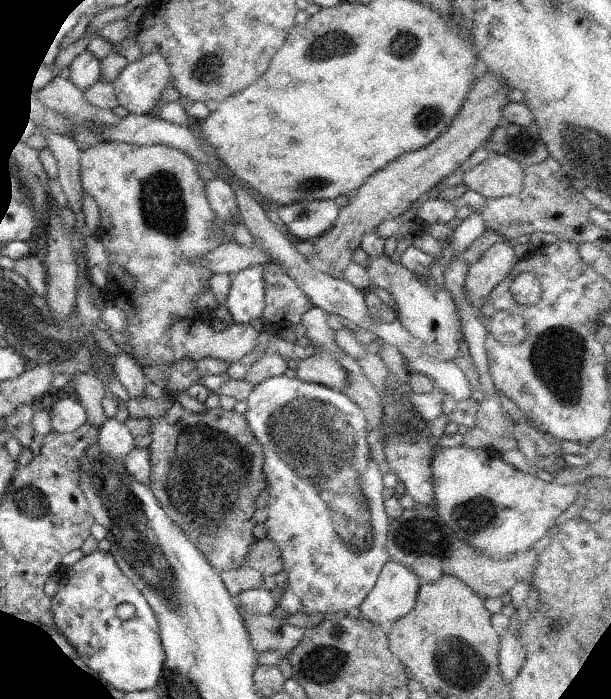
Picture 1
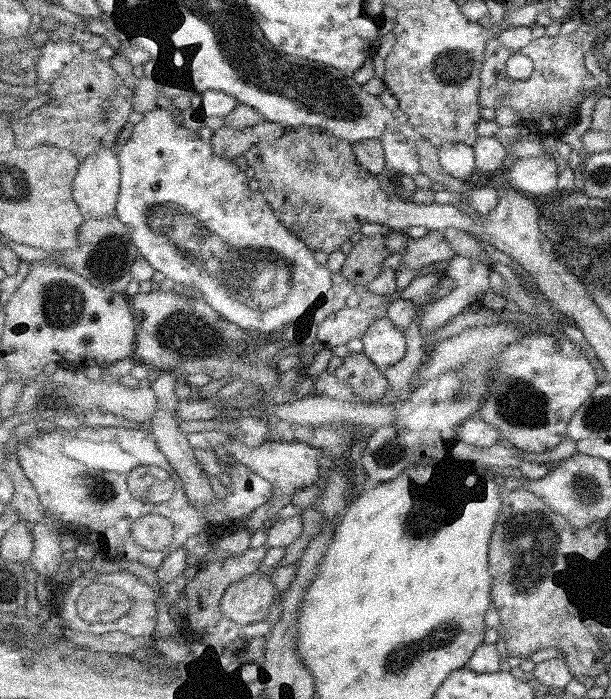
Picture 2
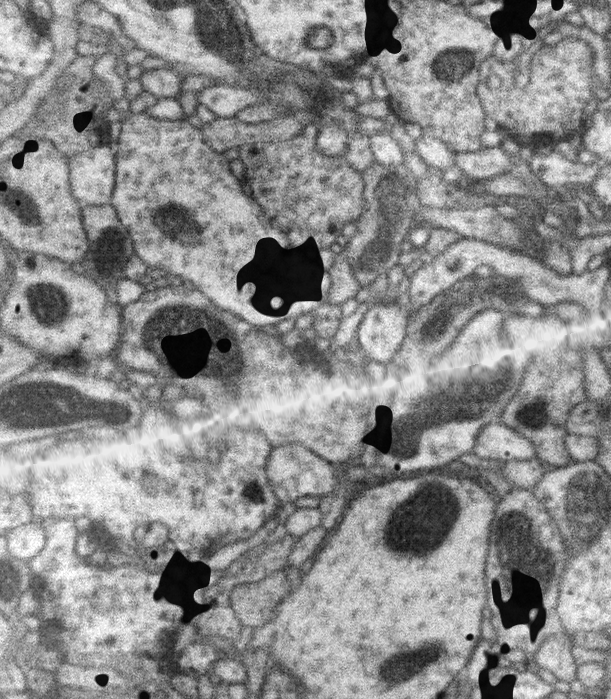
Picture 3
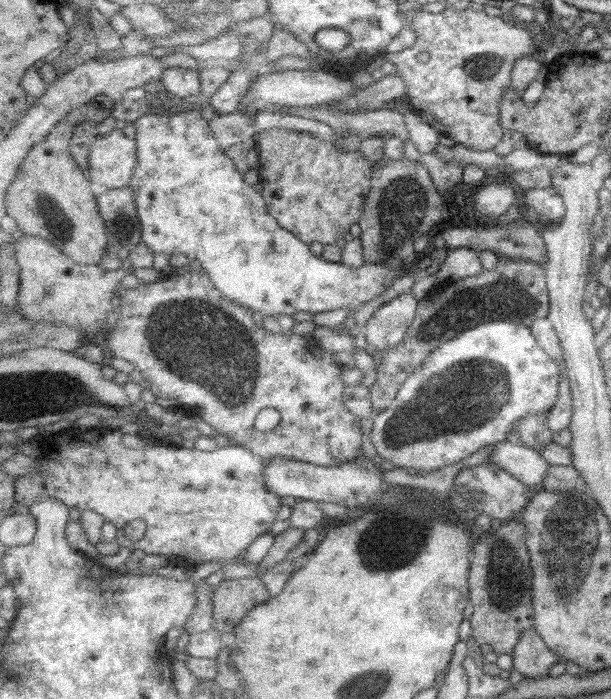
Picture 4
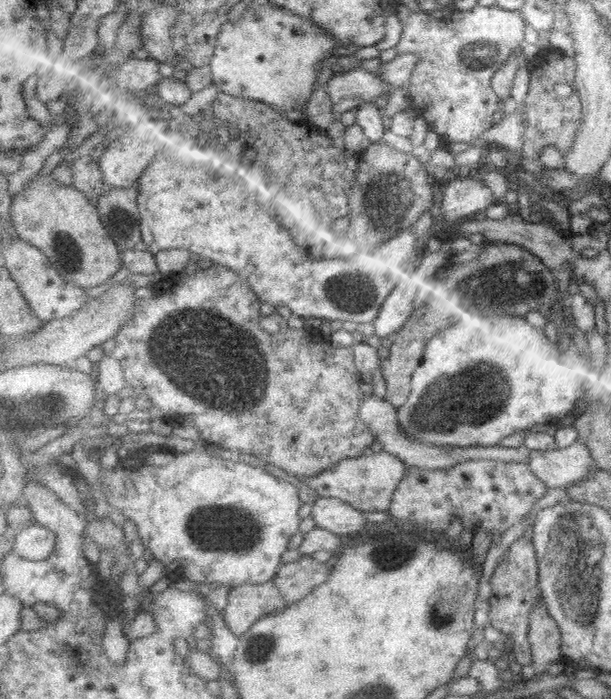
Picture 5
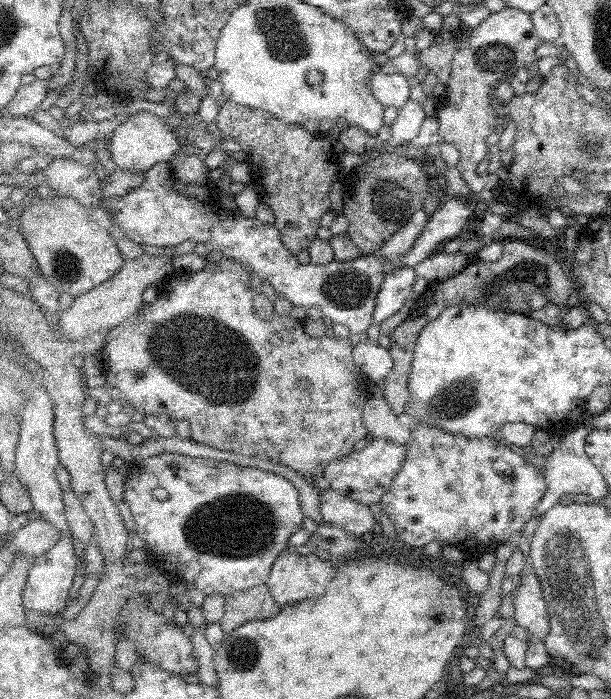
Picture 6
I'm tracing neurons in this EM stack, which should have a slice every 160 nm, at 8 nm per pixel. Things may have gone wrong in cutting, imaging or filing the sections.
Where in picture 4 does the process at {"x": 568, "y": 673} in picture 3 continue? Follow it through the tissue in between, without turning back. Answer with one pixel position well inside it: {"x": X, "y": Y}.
{"x": 533, "y": 658}

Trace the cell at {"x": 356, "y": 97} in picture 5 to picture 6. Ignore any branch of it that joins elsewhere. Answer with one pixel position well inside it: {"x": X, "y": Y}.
{"x": 393, "y": 90}

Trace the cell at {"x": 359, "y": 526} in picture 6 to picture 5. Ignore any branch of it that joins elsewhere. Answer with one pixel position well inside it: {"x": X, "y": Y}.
{"x": 331, "y": 515}

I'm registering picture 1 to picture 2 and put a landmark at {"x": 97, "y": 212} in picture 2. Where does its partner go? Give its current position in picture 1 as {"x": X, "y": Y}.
{"x": 399, "y": 581}

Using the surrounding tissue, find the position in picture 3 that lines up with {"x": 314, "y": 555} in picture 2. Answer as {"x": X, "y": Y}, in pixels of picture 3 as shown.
{"x": 320, "y": 554}

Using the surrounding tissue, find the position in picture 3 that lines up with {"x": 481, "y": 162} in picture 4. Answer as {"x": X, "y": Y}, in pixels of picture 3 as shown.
{"x": 467, "y": 156}

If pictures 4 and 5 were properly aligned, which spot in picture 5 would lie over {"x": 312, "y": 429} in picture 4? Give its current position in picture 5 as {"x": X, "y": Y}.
{"x": 320, "y": 432}

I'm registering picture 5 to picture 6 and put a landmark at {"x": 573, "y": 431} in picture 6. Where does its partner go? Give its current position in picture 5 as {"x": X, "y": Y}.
{"x": 578, "y": 434}

